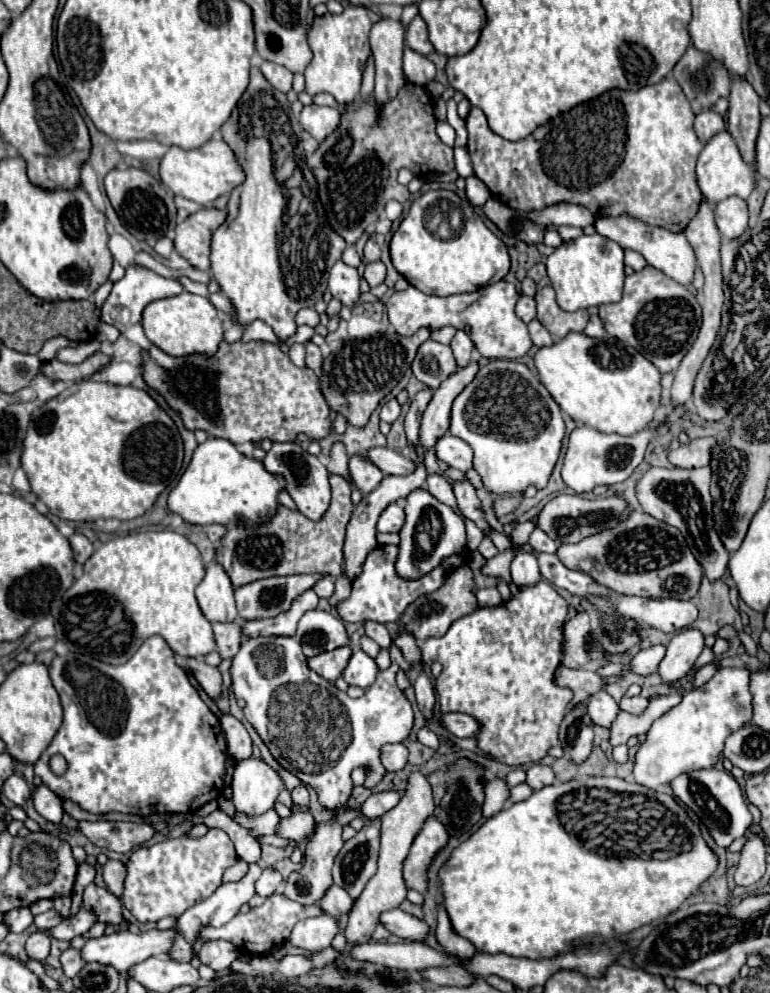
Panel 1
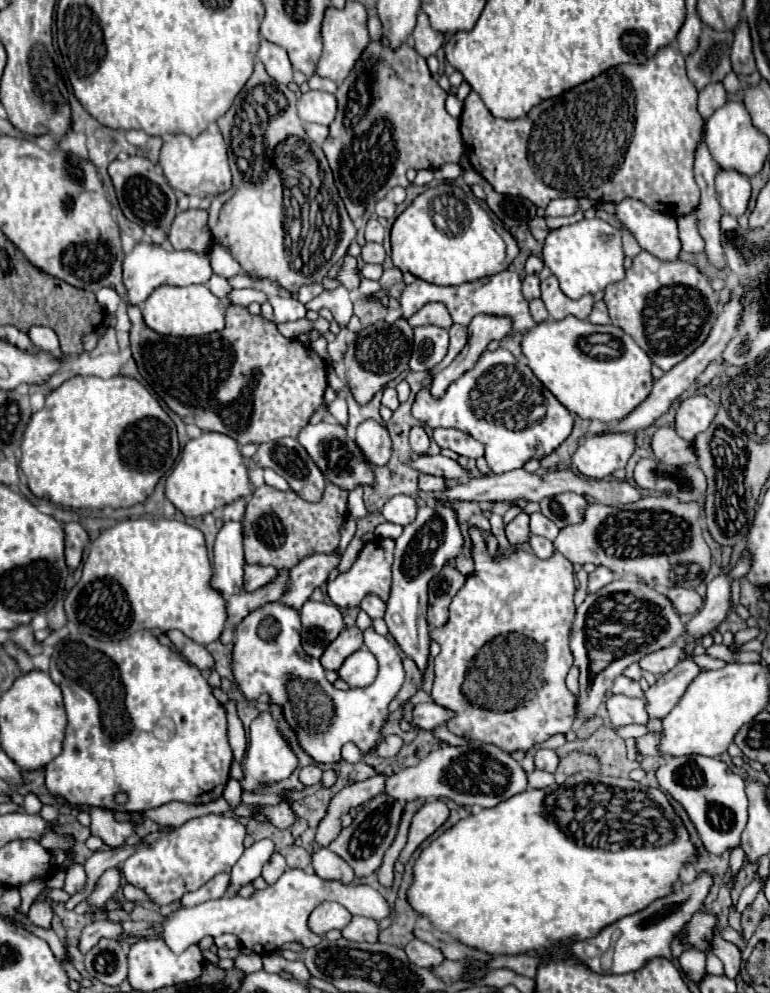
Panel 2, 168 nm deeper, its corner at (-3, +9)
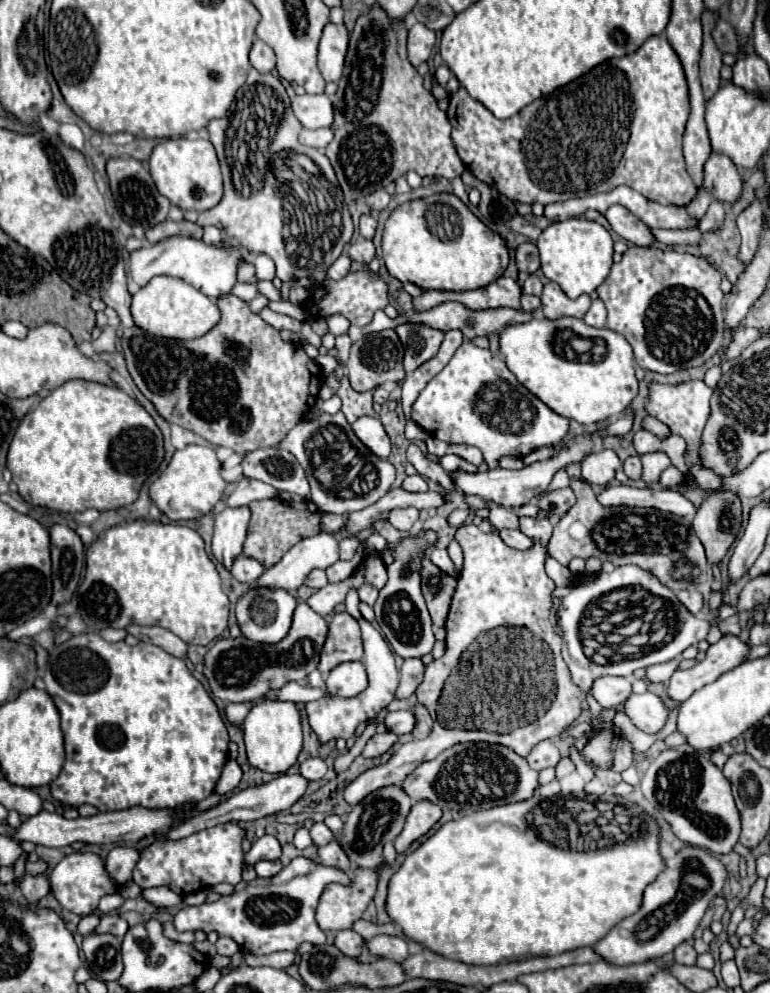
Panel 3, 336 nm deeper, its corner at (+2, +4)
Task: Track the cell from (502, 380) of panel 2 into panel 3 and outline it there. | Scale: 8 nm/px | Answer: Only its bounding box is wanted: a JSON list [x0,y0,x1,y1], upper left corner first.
[411,341,569,469]

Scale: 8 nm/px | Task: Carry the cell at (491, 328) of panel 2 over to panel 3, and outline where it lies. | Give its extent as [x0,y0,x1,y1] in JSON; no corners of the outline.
[363,303,533,339]

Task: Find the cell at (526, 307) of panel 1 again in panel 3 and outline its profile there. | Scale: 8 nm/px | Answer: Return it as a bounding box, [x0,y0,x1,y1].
[523,275,543,295]

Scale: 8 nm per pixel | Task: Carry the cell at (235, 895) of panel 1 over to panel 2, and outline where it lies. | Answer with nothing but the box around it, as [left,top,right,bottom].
[228,838,276,896]

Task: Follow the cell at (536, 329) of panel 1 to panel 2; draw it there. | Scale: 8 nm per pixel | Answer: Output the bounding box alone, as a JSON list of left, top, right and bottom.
[530,298,548,322]

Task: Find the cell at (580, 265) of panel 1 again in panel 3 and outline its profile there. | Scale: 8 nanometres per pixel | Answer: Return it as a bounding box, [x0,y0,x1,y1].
[537,217,613,299]

